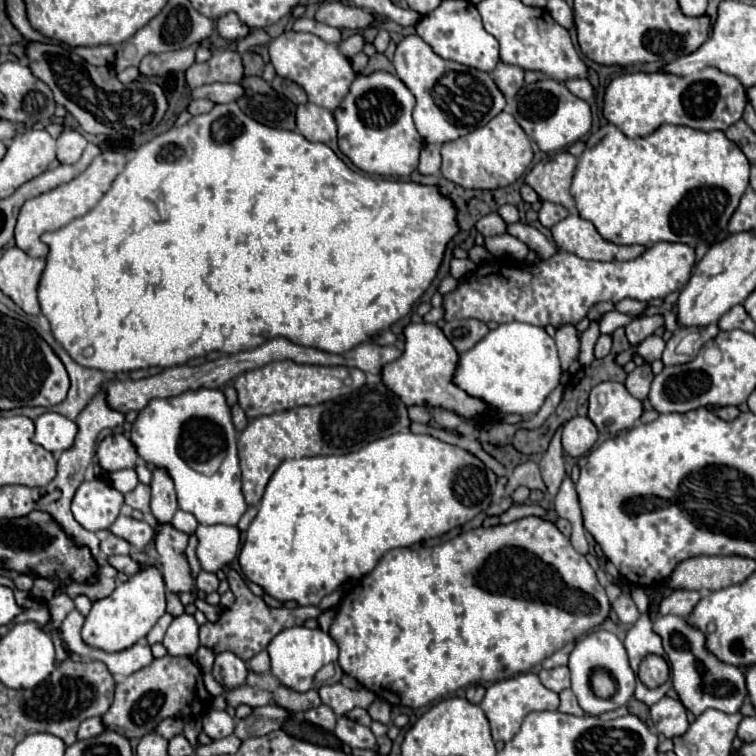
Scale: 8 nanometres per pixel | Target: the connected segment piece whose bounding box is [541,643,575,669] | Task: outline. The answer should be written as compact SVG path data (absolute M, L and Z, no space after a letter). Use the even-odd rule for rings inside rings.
M567 643L563 649L559 649L557 653L553 653L551 657L547 657L541 665L543 669L553 669L553 667L559 667L559 665L567 665L567 659L569 659L569 653L573 651L575 643Z

